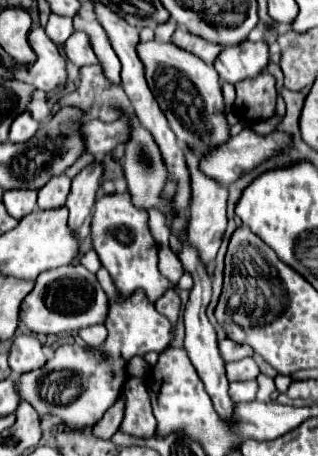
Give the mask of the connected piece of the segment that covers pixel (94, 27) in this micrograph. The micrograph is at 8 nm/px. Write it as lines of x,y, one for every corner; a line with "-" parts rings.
76,16
74,18
74,30
82,30
90,36
90,42
94,46
94,52
96,52
98,60
100,60
100,66
104,68
106,78
114,84
120,84
120,60
114,54
104,28
98,22
86,22
80,16

